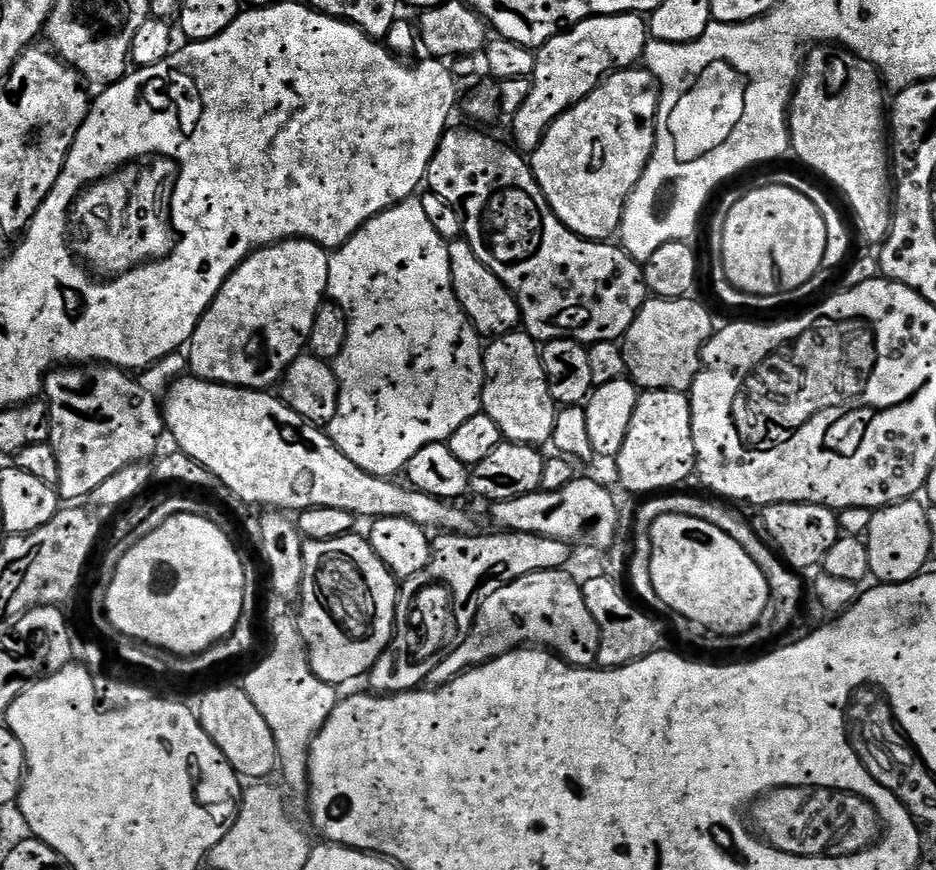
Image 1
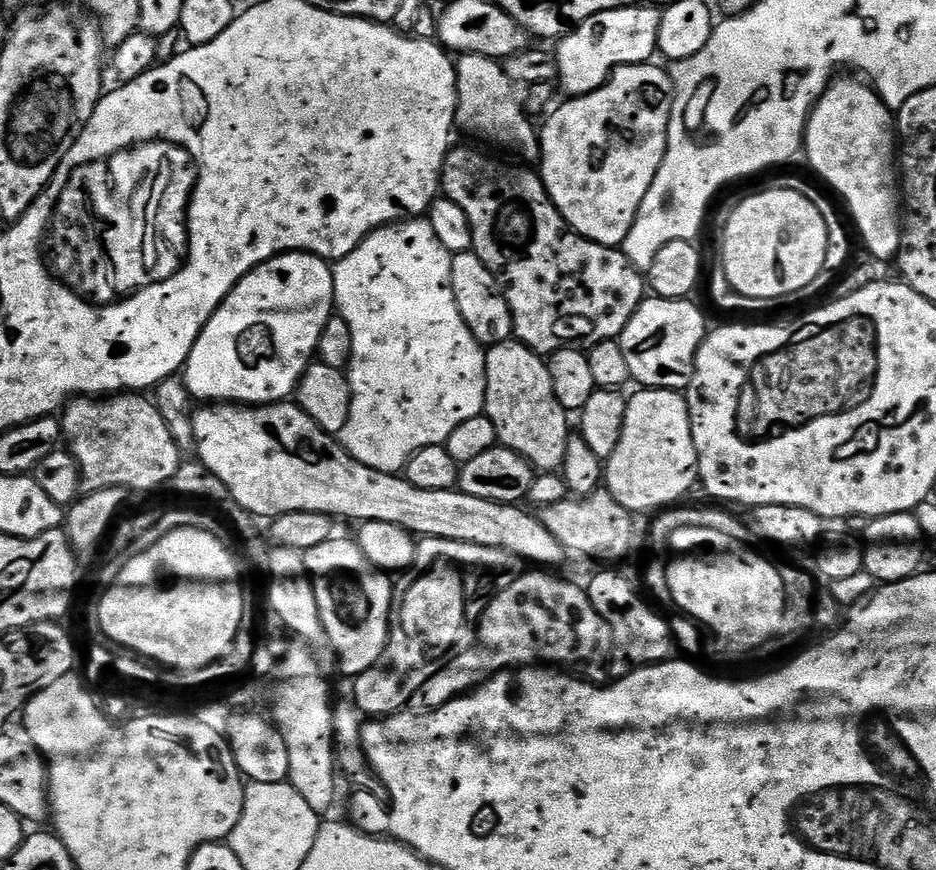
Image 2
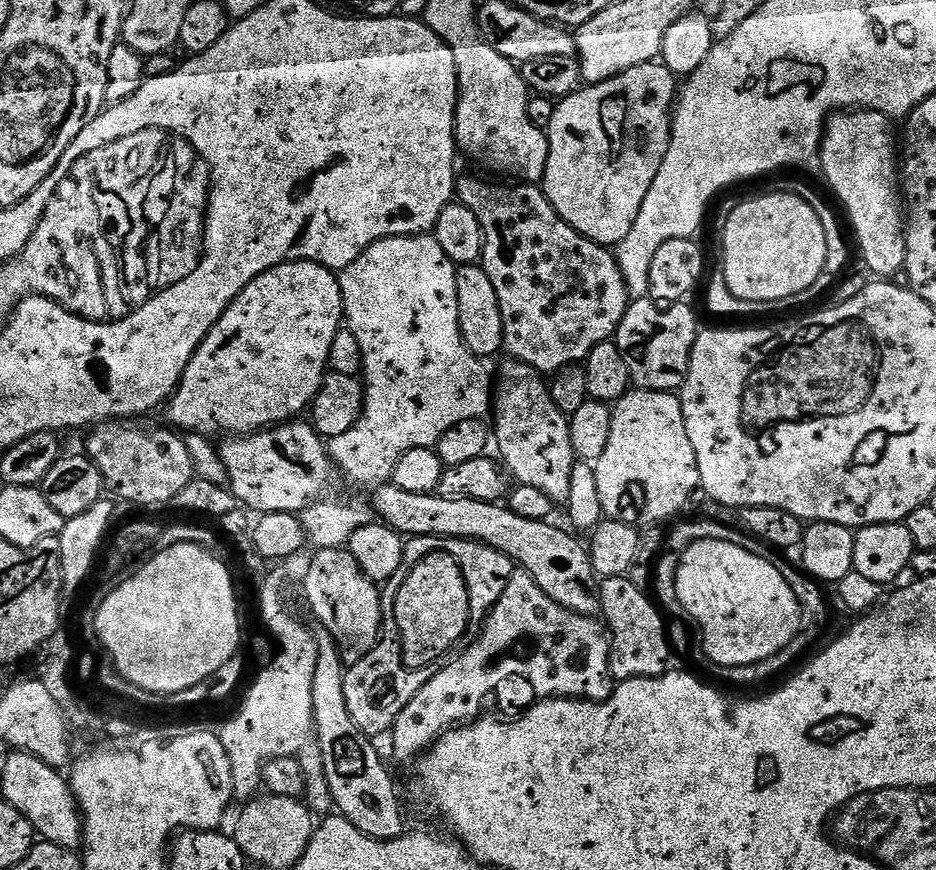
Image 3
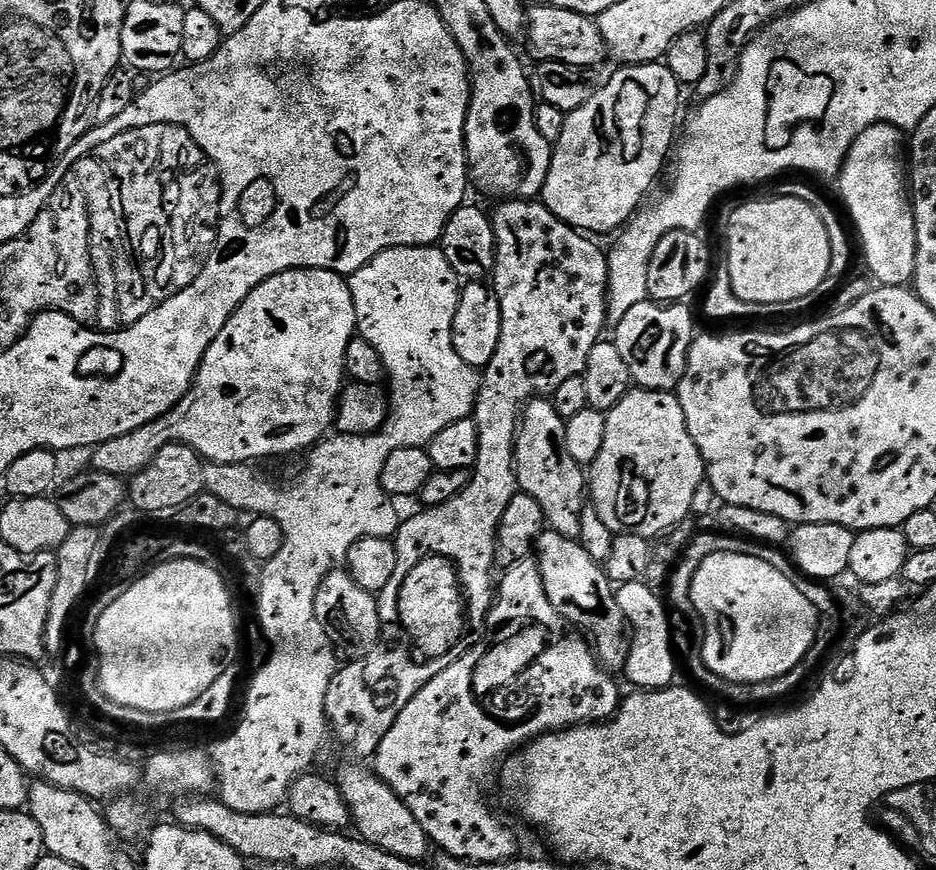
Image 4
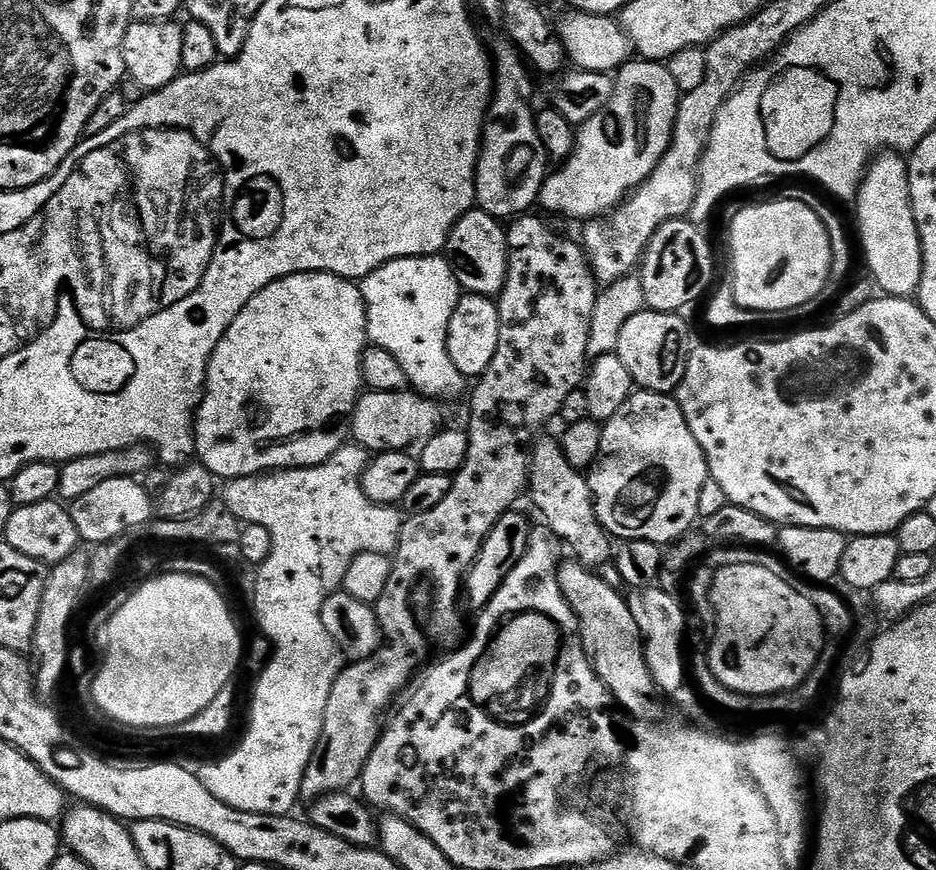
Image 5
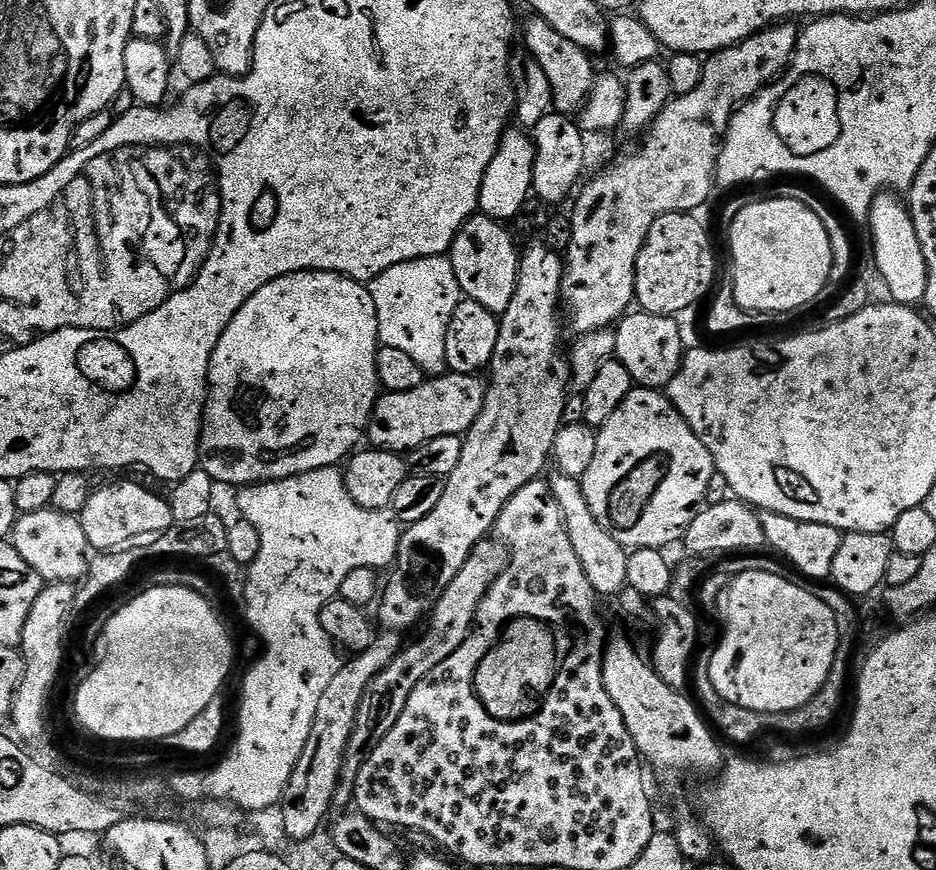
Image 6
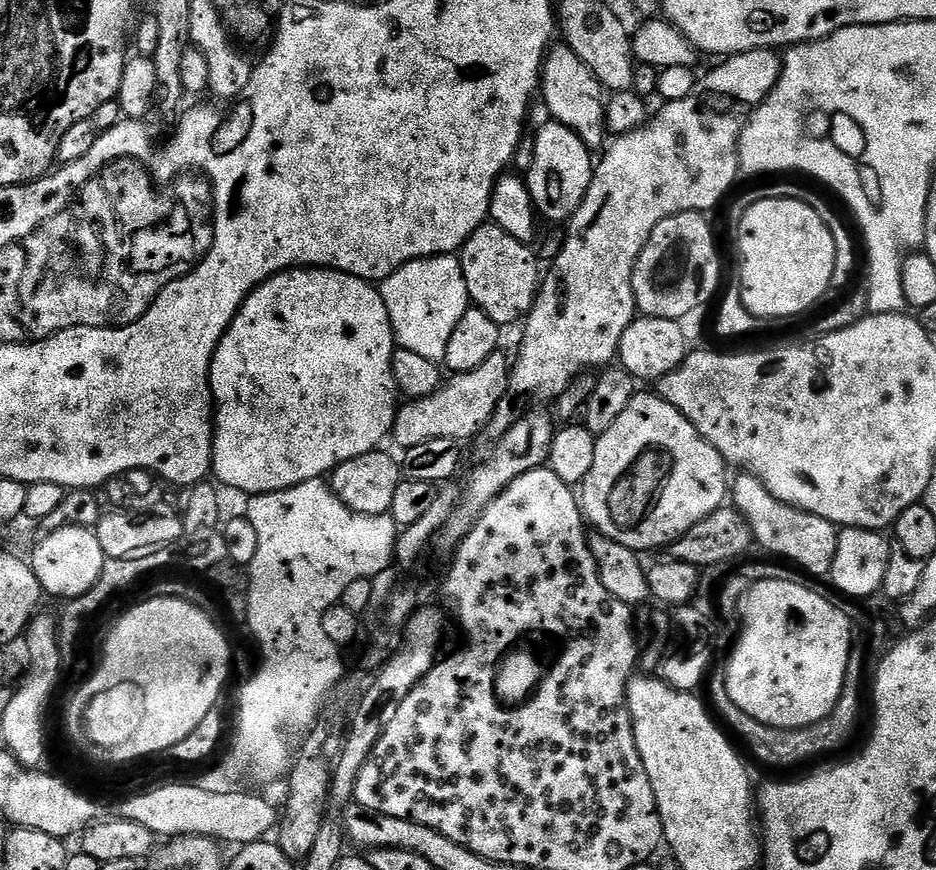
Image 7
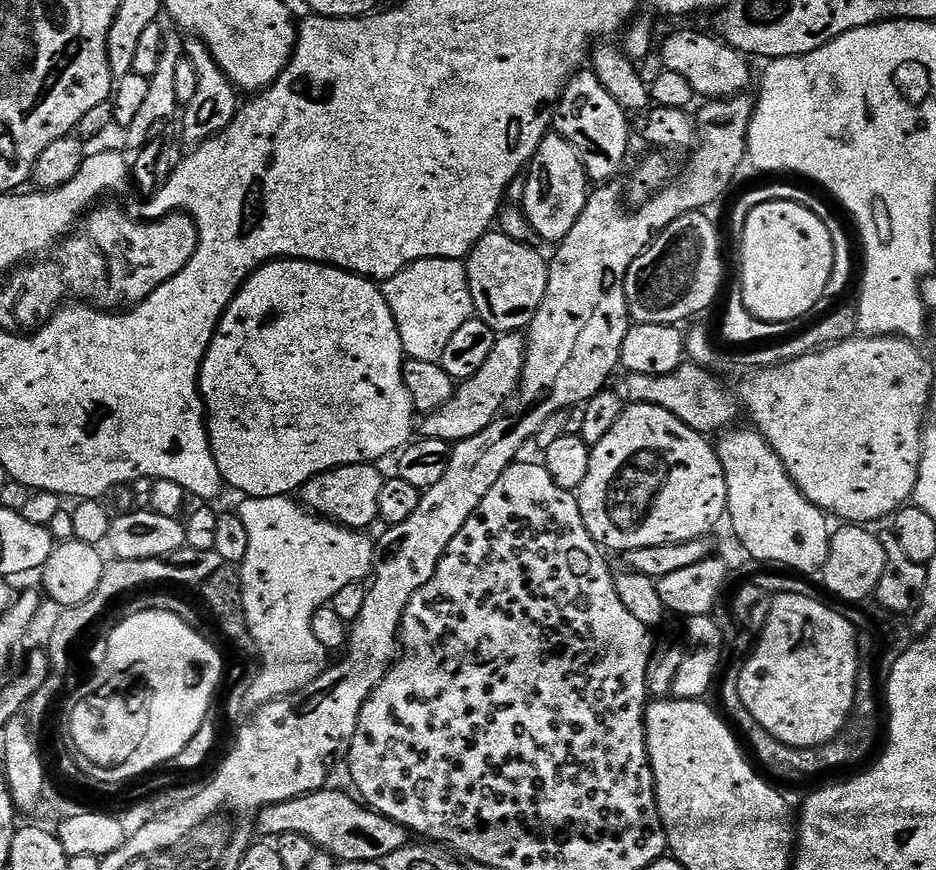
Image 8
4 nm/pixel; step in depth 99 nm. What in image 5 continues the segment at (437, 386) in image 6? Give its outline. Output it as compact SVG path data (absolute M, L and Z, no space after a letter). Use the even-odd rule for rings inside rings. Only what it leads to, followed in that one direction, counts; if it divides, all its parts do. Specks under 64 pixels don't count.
M412 390L402 392L365 391L352 411L351 439L361 448L367 448L372 454L402 452L411 449L412 443L415 445L417 441L427 440L445 423L443 410L435 408L435 406L440 407L429 397L421 396Z

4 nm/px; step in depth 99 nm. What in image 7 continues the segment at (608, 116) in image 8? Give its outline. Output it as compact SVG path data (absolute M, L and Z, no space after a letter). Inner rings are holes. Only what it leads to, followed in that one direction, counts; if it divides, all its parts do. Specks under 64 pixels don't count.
M567 46L553 47L544 57L542 69L543 107L548 108L551 119L566 125L578 134L584 145L590 150L605 147L606 139L606 92L601 88L594 74Z

